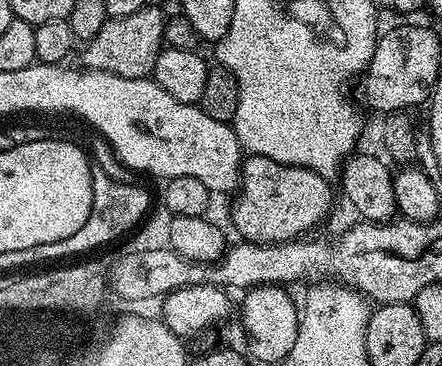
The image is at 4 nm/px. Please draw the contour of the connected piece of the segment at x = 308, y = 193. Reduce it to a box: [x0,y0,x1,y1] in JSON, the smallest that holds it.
[230,155,334,244]

